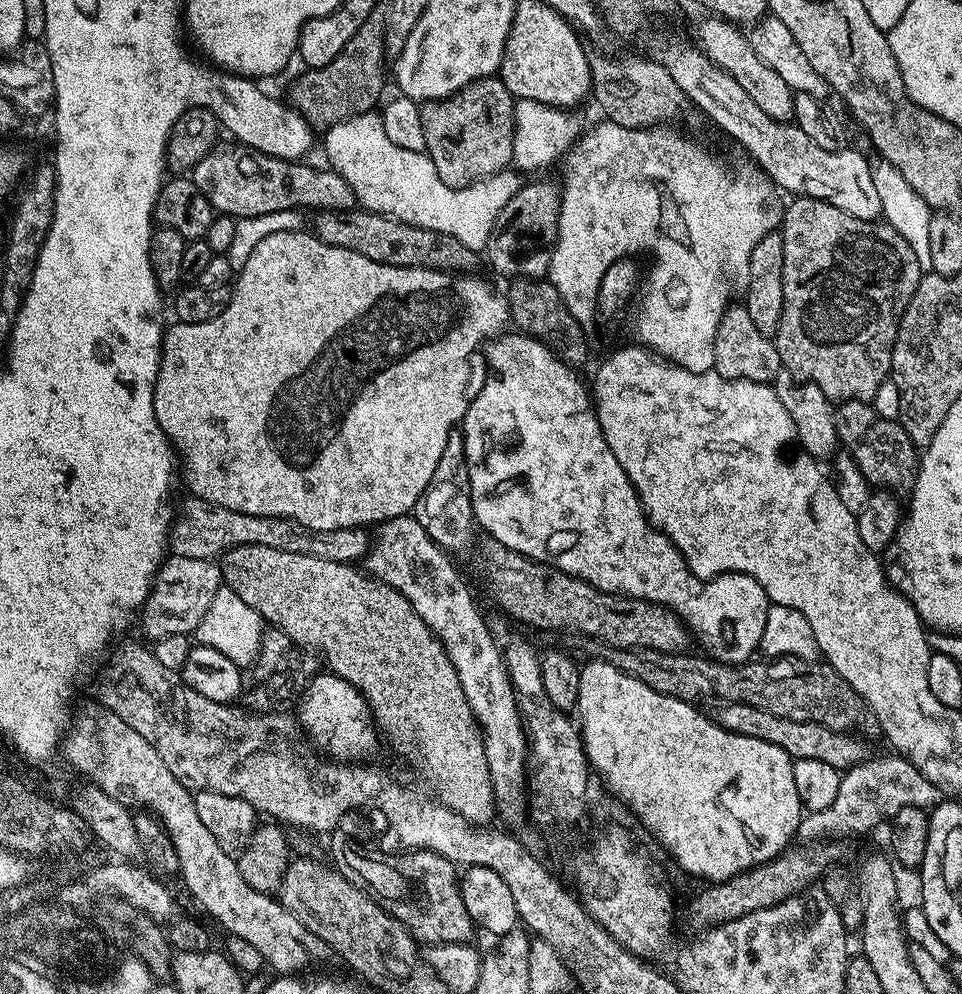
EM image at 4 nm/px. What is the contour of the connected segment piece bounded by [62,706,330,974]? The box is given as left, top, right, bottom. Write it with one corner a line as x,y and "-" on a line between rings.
96,706
93,712
84,712
77,720
75,717
74,730
69,731
62,741
62,756
63,752
81,772
77,772
81,777
117,796
118,802
151,812
159,818
170,834
170,842
174,842
180,863
178,876
184,879
189,894
225,928
228,936
251,942
258,954
262,954
265,965
273,968
273,973
300,974
311,960
324,960
330,956
328,944
294,918
275,895
267,896
247,885
237,859
221,847
198,818
193,789
178,782
178,778
170,774
170,766
162,762
158,750
154,750
138,730
126,726
118,714

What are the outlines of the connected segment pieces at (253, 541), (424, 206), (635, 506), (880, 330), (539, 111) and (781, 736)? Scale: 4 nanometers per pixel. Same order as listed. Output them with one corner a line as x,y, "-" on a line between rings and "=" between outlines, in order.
188,498
184,509
179,509
168,534
167,547
171,555
182,558
202,558
215,561
238,546
274,546
274,550
290,550
298,554
310,554
326,558
330,562
350,564
360,562
368,555
370,536
364,528
339,528
325,532
311,532
306,526
290,518
242,514
238,510
226,510
214,502
=
375,111
361,112
342,124
334,124
323,133
324,152
329,156
331,167
339,171
352,187
359,207
370,212
382,212
401,220
404,216
436,216
436,224
444,224
442,234
458,238
469,246
481,243
480,224
491,230
502,206
518,194
522,183
519,171
505,170
490,178
471,184
469,188
451,188
438,178
434,162
424,152
402,150
386,138
382,118
=
512,330
507,334
501,334
487,345
488,364
492,369
480,388
480,393
473,395
468,402
468,409
462,421
464,429
464,445
466,446
466,462
470,470
470,490
472,491
472,509
476,515
476,523
481,529
488,531
491,539
502,542
510,550
518,550
531,560
540,560
543,564
550,564
552,567
562,570
571,576
582,578
590,582
603,592
629,596
635,600
648,600
651,604
661,604
663,608
669,608
678,619
688,627
689,633
694,634
694,640
701,644
703,651
713,660
719,660
722,664
746,664
757,655
760,643
762,642
762,630
766,628
766,614
770,607
770,601
766,590
754,578
746,574
729,572
727,576
713,576
711,580
700,580
686,566
684,555
675,548
672,543
657,532
648,522
648,515
640,504
638,494
626,478
626,470
618,466
618,458
614,458
614,450
606,446
606,438
602,434
602,426
596,417
593,397
590,395
589,385
583,384
575,376
573,369
563,364
557,356
542,342
525,336
519,331
=
798,196
791,201
793,204
783,209
780,236
784,240
782,254
782,322
778,326
774,337
776,349
780,355
780,363
791,372
797,380
809,380
826,394
830,402
857,400
860,396
867,396
871,402
875,398
878,388
884,380
889,379
891,373
891,356
888,354
888,344
880,344
880,340
888,340
884,332
892,332
892,324
888,324
888,312
880,312
884,308
884,300
892,296
892,292
876,292
876,284
914,284
919,286
922,269
918,258
914,258
914,250
910,250
905,238
887,222
880,220
863,220
846,214
846,210
838,210
838,206
830,206
825,200
815,200
809,196
=
516,100
514,110
514,150
512,164
521,173
536,172
548,168
556,159
567,157
573,144
584,135
590,119
584,110
569,110
546,106
533,100
=
721,703
720,708
714,713
714,719
721,728
742,734
746,738
762,738
762,742
770,742
770,746
778,746
782,750
786,750
786,754
793,760
801,760
802,758
818,758
818,762
826,762
829,766
841,770
852,768
863,760
867,760
870,751
862,741
859,735
852,732
839,732
838,730
830,730
821,724
815,724
807,720
806,722
794,722
790,718
778,718
778,714
770,714
767,710
758,710
758,706
746,706
745,704
725,704

